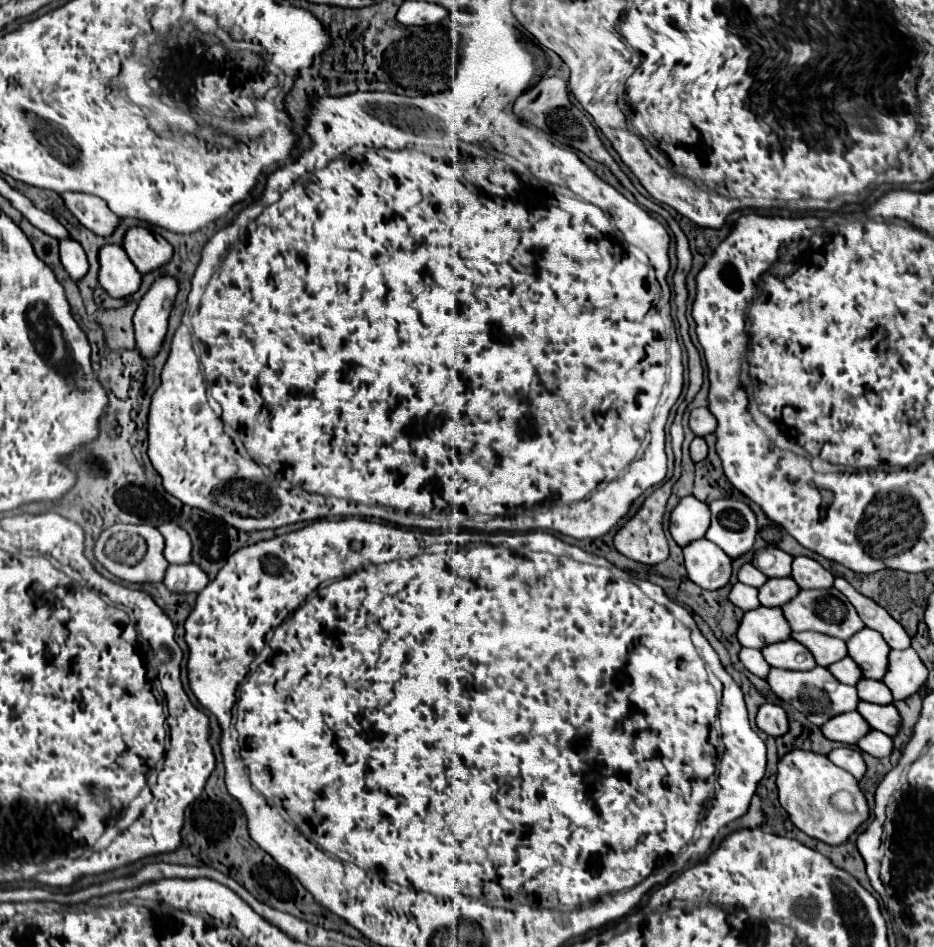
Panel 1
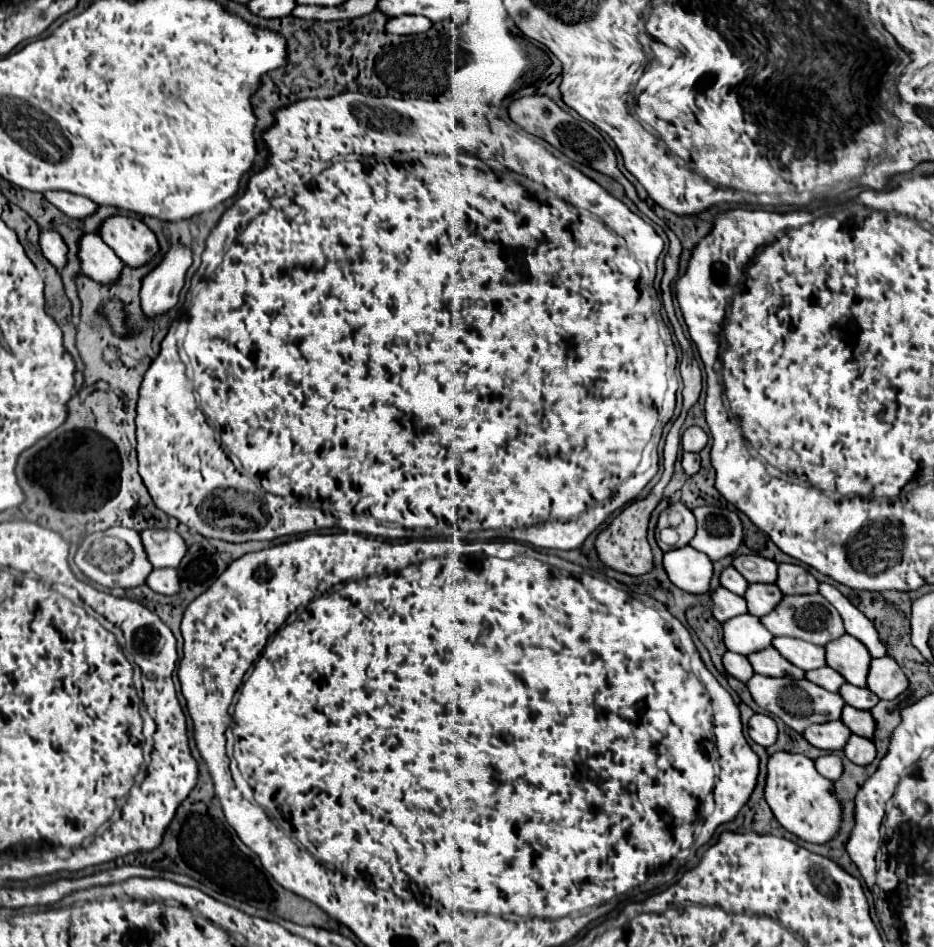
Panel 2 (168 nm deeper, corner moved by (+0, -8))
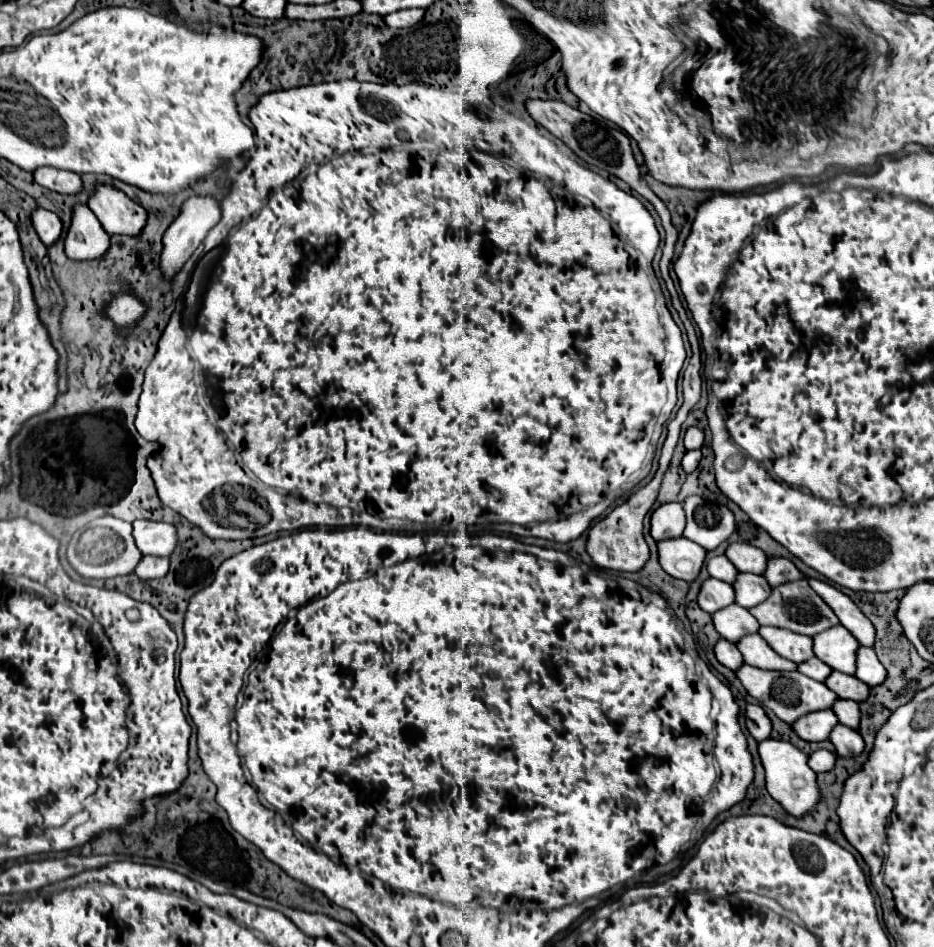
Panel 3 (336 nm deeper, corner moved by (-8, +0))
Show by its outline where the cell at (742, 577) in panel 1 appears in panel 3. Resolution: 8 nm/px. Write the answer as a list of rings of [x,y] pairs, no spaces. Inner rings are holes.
[[[713,556],[707,560],[707,572],[711,578],[717,578],[717,580],[723,580],[723,582],[731,582],[735,580],[737,576],[737,568],[733,568],[733,564],[725,558],[725,556]]]

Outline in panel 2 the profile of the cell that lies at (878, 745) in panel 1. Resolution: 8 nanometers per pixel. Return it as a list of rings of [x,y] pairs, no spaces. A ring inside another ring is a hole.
[[[853,734],[849,738],[849,742],[847,742],[843,752],[851,762],[855,762],[859,766],[867,766],[877,758],[875,744],[869,738],[863,738],[863,736],[857,736],[857,734]]]

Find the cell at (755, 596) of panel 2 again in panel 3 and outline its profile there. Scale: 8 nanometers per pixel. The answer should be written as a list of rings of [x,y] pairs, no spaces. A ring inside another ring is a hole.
[[[739,572],[731,586],[735,590],[735,604],[739,604],[743,608],[761,604],[761,600],[765,600],[771,592],[771,586],[765,584],[763,576],[757,576],[757,574]]]

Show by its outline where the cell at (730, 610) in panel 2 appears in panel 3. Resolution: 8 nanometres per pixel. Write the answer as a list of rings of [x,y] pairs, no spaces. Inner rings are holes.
[[[707,578],[703,584],[701,584],[701,590],[697,594],[697,604],[701,610],[713,614],[729,604],[735,602],[735,596],[733,596],[733,588],[731,584],[725,584],[721,580],[713,580],[713,578]]]

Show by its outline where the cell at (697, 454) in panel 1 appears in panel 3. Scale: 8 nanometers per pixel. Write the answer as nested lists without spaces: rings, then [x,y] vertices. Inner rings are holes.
[[[691,450],[691,452],[687,452],[687,454],[683,456],[681,466],[683,466],[683,470],[685,470],[687,474],[691,474],[691,472],[697,468],[699,460],[701,460],[701,450]]]

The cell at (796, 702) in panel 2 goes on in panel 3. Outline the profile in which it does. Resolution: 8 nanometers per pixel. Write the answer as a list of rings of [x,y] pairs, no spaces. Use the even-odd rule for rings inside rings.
[[[745,664],[739,670],[735,670],[735,674],[749,696],[757,698],[763,704],[763,708],[773,710],[775,716],[787,724],[793,724],[793,720],[797,720],[809,712],[825,710],[825,708],[829,708],[829,704],[833,704],[833,700],[837,700],[835,692],[825,688],[823,682],[803,676],[797,670],[795,672],[771,672],[771,670],[761,670],[761,668],[753,668],[753,666]]]

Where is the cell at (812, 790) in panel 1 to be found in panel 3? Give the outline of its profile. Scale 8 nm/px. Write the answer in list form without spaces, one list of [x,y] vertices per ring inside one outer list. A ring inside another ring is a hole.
[[[761,740],[757,744],[757,752],[761,758],[761,764],[765,768],[765,782],[769,794],[791,814],[791,816],[803,816],[807,814],[817,802],[819,802],[819,792],[817,792],[817,782],[813,770],[807,766],[807,754],[801,750],[793,748],[793,744],[783,742],[783,740]]]

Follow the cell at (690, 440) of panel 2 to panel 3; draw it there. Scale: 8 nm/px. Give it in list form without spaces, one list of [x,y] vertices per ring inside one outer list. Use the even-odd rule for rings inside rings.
[[[689,428],[685,432],[685,438],[683,438],[683,444],[687,450],[699,450],[703,446],[703,440],[705,440],[705,434],[703,430],[699,428]]]

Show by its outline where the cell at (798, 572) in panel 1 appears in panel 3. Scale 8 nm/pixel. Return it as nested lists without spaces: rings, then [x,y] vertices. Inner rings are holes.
[[[767,558],[767,568],[765,568],[763,576],[769,582],[769,586],[777,586],[777,584],[783,584],[783,582],[803,578],[803,574],[787,558]]]

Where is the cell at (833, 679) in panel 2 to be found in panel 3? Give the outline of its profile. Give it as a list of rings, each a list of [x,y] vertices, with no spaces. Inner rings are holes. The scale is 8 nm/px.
[[[809,658],[809,660],[801,662],[801,664],[797,664],[797,670],[799,670],[801,674],[813,678],[813,680],[819,680],[819,682],[825,682],[825,678],[827,678],[829,672],[831,672],[831,668],[829,668],[825,662],[817,660],[817,658]]]

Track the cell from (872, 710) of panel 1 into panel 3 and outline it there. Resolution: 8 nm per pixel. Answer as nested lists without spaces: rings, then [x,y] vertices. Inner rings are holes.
[[[835,700],[831,710],[835,712],[839,724],[849,726],[849,728],[857,728],[857,702],[853,702],[853,700]]]

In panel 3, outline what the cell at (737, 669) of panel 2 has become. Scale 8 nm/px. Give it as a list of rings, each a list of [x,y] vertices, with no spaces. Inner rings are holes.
[[[721,638],[721,640],[715,644],[713,652],[715,652],[715,658],[717,658],[723,666],[727,666],[729,670],[737,670],[737,668],[743,664],[741,654],[737,652],[737,646],[735,646],[733,642],[729,642],[729,640],[723,640],[723,638]]]

